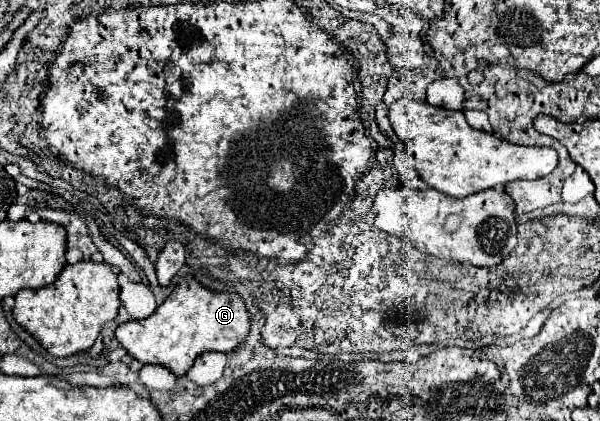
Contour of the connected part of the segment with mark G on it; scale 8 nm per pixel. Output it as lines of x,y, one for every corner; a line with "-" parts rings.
193,275
181,277
173,295
143,321
121,323
115,331
117,341
129,355
143,365
165,365
177,377
185,375
193,361
205,351
233,351
247,337
251,327
245,301
237,293
217,293
203,287

